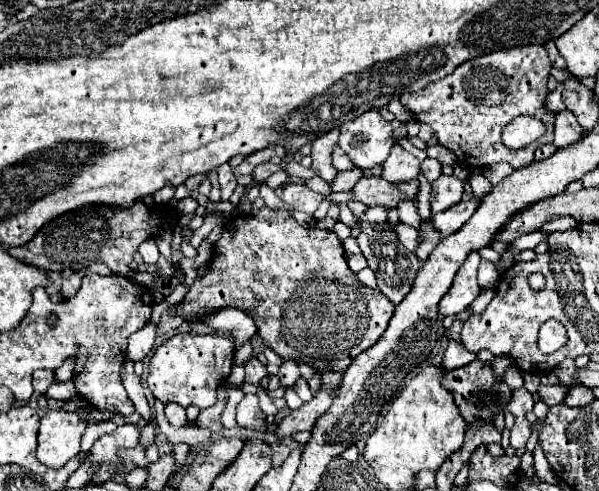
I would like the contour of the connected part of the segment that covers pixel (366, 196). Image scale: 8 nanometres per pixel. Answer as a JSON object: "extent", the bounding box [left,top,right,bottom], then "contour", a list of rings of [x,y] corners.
{"extent":[350,177,418,209],"contour":[[[362,177],[350,193],[352,199],[364,205],[380,203],[392,209],[400,199],[414,199],[414,195],[418,193],[418,181],[414,179],[410,183],[398,183],[398,187],[394,187],[394,183],[386,183],[386,179],[382,177]]]}

